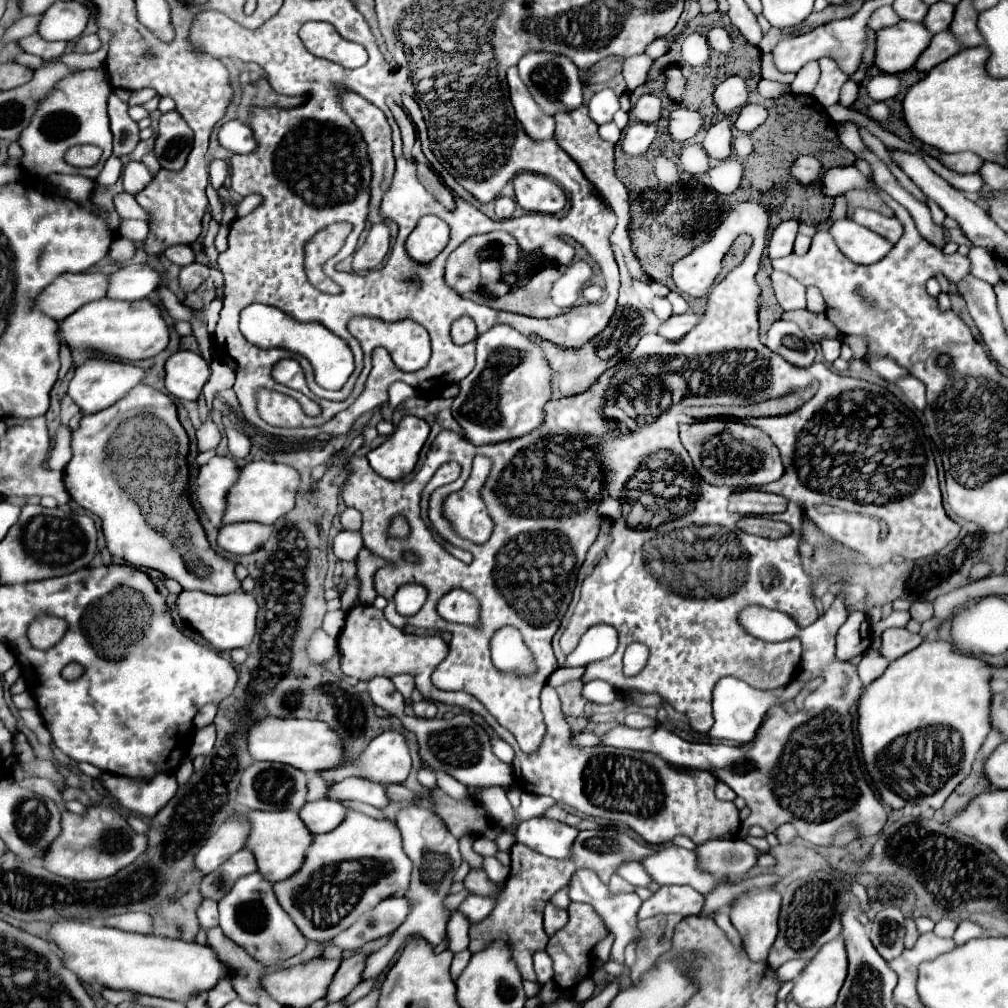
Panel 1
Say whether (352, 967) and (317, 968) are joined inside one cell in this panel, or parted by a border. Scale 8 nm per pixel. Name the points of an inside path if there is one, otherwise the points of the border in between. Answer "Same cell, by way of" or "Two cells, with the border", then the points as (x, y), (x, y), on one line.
Two cells, with the border (325, 998), (328, 987), (330, 986), (330, 983), (332, 982), (332, 979), (334, 978), (336, 971), (339, 969), (340, 962)

